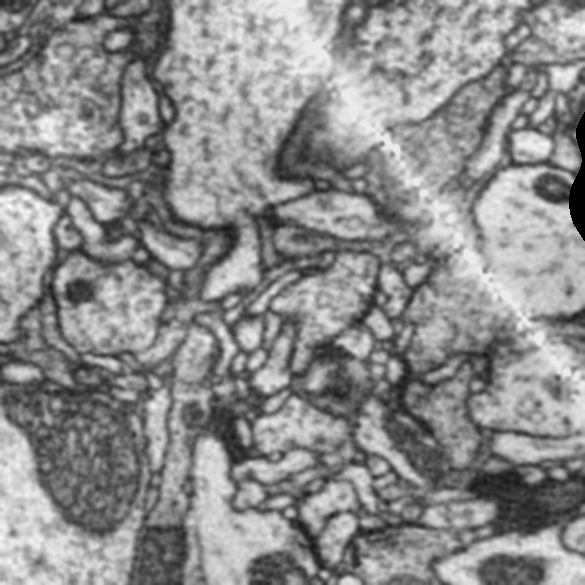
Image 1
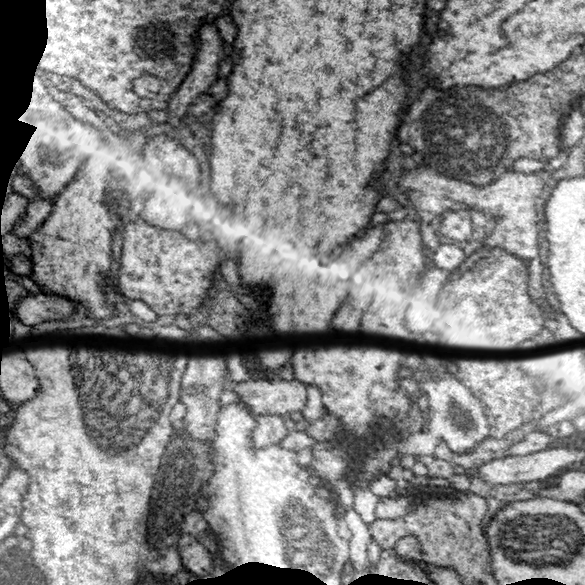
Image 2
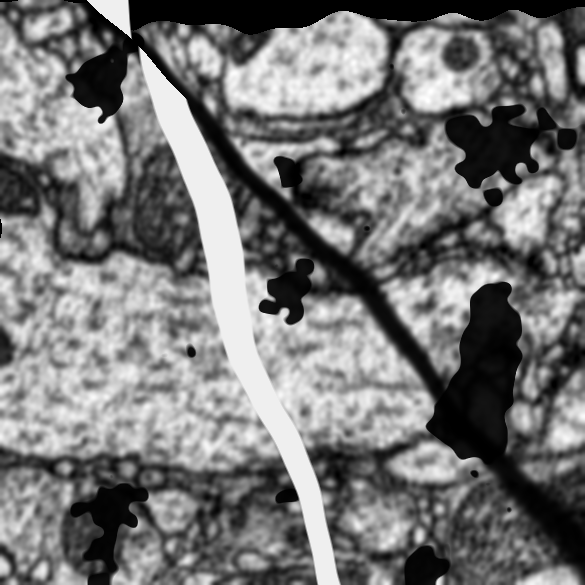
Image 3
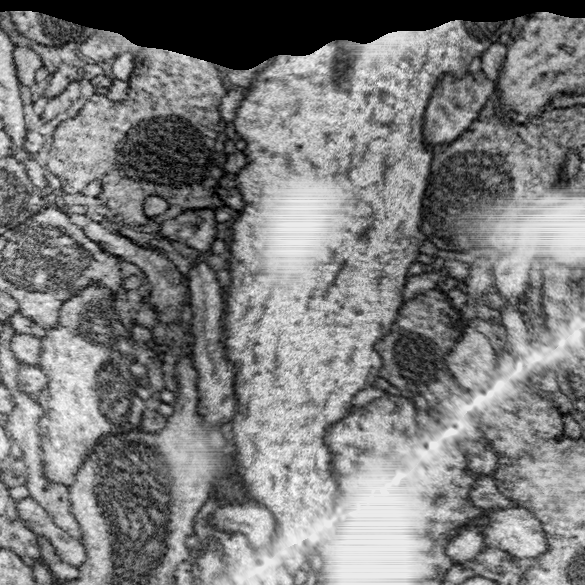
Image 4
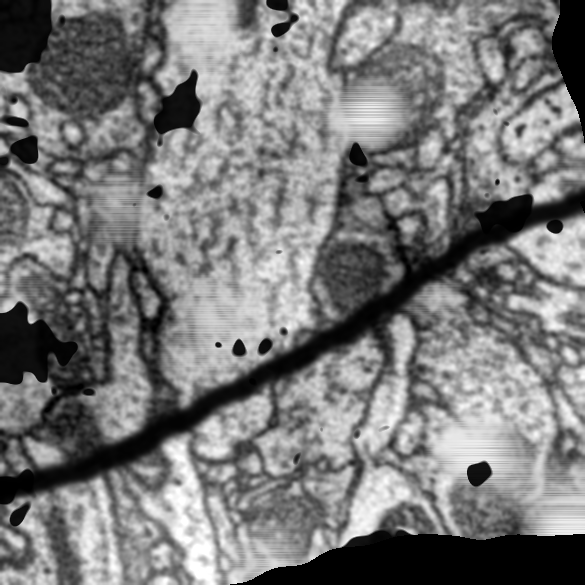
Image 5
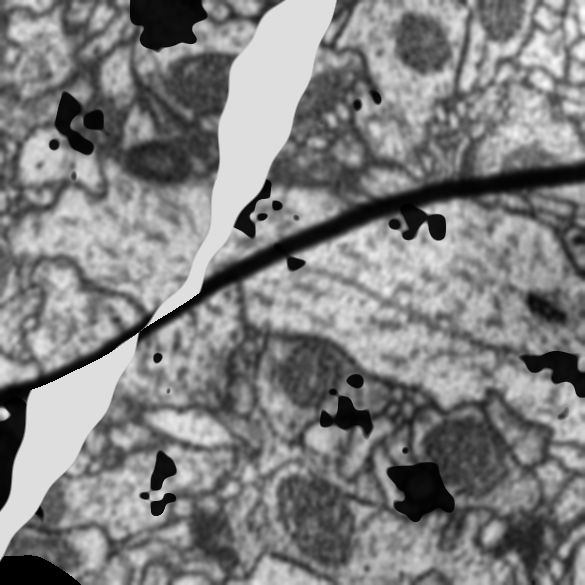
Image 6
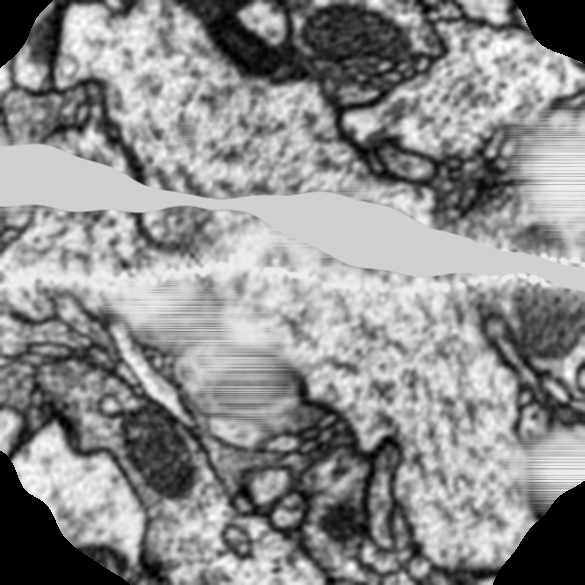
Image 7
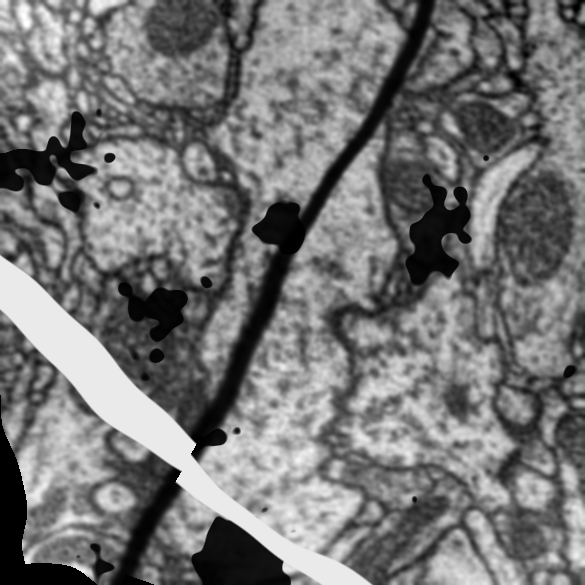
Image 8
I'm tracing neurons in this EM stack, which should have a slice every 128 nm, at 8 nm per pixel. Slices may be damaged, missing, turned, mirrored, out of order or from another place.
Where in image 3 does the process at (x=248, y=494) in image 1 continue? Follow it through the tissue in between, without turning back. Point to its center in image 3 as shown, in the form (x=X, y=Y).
(x=532, y=421)

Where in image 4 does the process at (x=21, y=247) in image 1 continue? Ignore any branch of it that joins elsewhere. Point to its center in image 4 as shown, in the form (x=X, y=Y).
(x=85, y=361)

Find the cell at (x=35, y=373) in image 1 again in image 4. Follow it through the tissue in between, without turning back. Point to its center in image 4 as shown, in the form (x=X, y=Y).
(x=0, y=400)

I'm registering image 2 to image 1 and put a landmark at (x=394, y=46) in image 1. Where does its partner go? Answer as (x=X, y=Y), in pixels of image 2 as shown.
(x=472, y=27)

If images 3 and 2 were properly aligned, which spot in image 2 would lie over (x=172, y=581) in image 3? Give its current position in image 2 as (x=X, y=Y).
(x=106, y=123)

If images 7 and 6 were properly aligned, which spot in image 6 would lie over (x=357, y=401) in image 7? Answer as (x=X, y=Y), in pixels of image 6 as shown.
(x=419, y=368)

